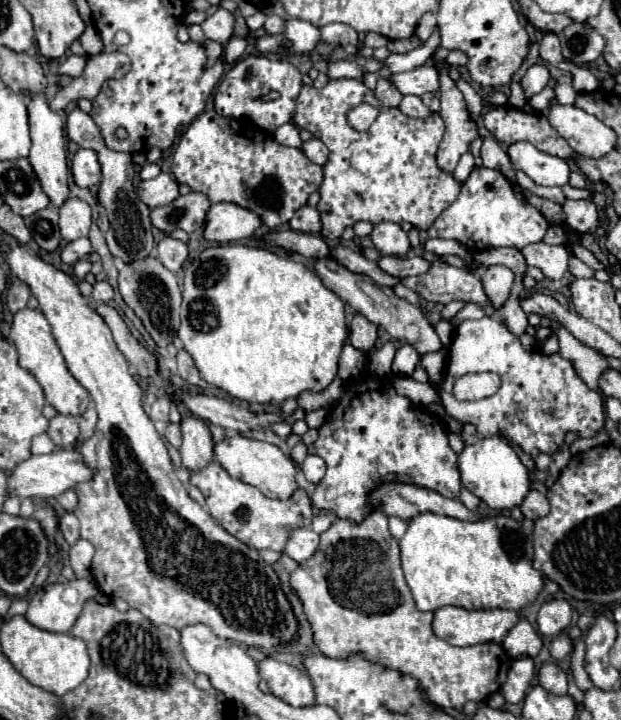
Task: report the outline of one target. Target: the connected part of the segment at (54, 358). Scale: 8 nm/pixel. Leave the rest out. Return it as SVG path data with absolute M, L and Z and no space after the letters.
M20 309L14 315L12 329L10 329L10 341L16 345L18 351L18 363L26 371L30 371L36 381L42 385L46 401L62 415L82 415L90 403L88 391L72 377L72 373L66 367L66 361L56 345L56 339L50 331L50 325L40 309Z

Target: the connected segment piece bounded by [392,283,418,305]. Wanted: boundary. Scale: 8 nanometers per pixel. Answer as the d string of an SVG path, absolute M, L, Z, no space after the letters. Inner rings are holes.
M396 283L394 287L392 287L392 291L400 297L400 299L406 299L408 303L412 303L412 305L418 305L418 295L412 291L412 289L408 289L408 287L404 287L402 283Z

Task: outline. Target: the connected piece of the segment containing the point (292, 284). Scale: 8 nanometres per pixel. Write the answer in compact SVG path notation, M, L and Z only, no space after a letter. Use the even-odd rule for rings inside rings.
M216 245L216 247L208 247L200 253L198 259L194 259L186 271L184 271L184 283L182 283L184 291L182 291L182 311L180 311L180 319L182 325L178 329L178 337L184 343L184 349L192 355L200 375L210 383L216 385L218 389L226 391L228 395L246 401L246 403L280 403L286 401L290 397L298 397L302 391L322 391L326 389L332 379L336 377L336 369L338 369L338 357L340 351L344 347L344 341L348 339L348 327L346 327L346 317L344 317L344 301L328 291L320 277L308 269L302 263L296 263L292 259L286 257L278 257L272 251L260 249L260 247L246 247L246 245Z

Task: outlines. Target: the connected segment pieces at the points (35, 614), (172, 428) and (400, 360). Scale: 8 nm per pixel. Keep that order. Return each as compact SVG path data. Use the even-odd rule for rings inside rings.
M74 579L42 587L28 605L26 619L38 629L68 633L76 623L84 603L96 597L98 587L92 579Z
M168 425L166 427L166 433L164 433L164 437L168 439L168 443L172 445L172 447L180 447L180 443L182 443L182 433L180 433L180 425Z
M402 345L396 351L394 363L392 363L392 373L396 377L412 377L418 363L420 363L420 353L412 345Z

